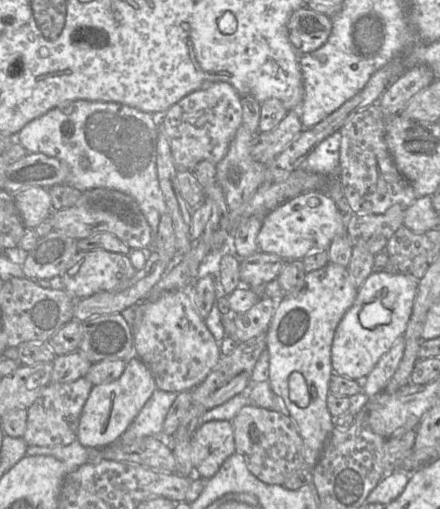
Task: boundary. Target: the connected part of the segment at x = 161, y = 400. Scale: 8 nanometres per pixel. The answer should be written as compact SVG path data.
M156 388L126 431L114 443L130 444L146 436L162 437L165 417L177 395L177 392Z

